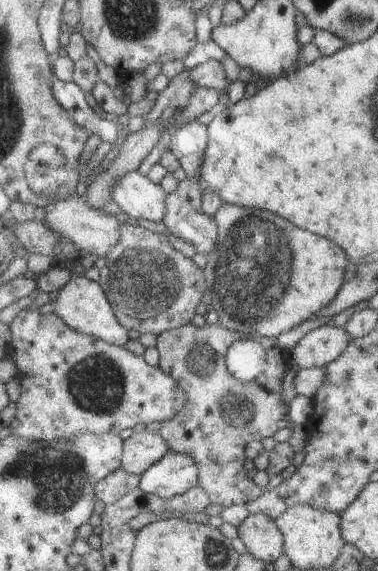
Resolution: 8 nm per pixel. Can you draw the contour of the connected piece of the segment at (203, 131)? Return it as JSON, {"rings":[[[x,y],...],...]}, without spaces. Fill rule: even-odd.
{"rings":[[[198,120],[190,121],[172,137],[170,149],[183,165],[187,178],[203,181],[202,171],[210,141],[209,126]]]}

